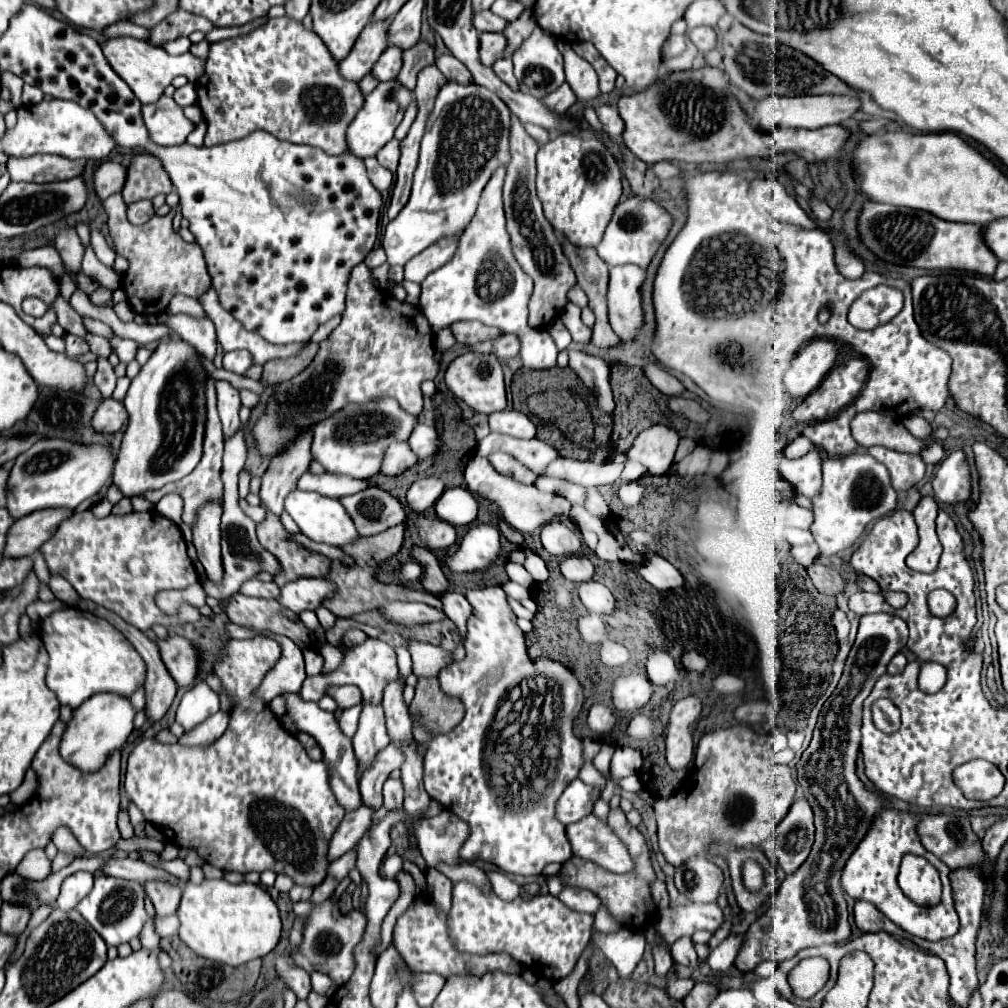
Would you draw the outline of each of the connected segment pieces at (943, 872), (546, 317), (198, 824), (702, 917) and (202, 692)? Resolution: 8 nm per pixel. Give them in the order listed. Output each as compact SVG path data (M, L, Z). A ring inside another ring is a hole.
M892 809L890 813L880 813L876 817L872 829L864 837L864 841L858 845L858 849L852 853L850 861L846 863L846 867L842 871L842 887L852 899L870 901L880 911L886 911L886 915L892 917L892 921L896 925L904 927L908 933L924 937L924 939L946 939L946 935L954 935L954 931L958 931L958 915L954 911L952 887L948 881L950 869L944 867L938 857L926 853L926 849L922 847L918 833L916 833L918 819L914 815L918 815L918 813L908 813L908 811L898 811L898 809ZM906 853L920 855L938 869L940 881L942 881L942 901L938 901L936 905L932 905L932 907L916 905L898 887L898 881L896 881L898 867Z
M512 115L510 163L506 167L506 183L504 183L504 211L516 261L520 263L524 273L530 275L534 281L534 293L528 303L530 311L528 325L534 329L544 329L566 307L568 303L566 293L572 285L576 285L576 275L562 251L558 235L554 233L552 225L546 221L542 213L542 203L536 195L536 153L538 153L538 143L526 133L518 117Z
M270 637L228 641L214 667L226 693L234 701L230 711L232 719L224 735L208 747L182 747L178 743L162 745L154 739L140 741L128 757L124 789L138 805L144 819L156 825L170 843L196 849L206 863L222 871L262 873L270 869L292 877L296 885L320 885L328 869L326 847L330 835L336 831L346 811L338 807L334 793L326 783L324 763L314 763L300 741L284 729L282 721L270 711L270 707L254 697L254 689L280 657L281 648Z
M686 903L682 907L668 907L668 911L660 911L660 919L656 923L656 929L664 935L668 943L674 943L682 935L692 935L698 929L714 933L724 921L724 913L716 903Z
M200 680L182 697L176 713L176 721L184 727L184 731L192 731L196 725L200 725L210 715L214 715L218 709L220 709L218 694L204 680Z

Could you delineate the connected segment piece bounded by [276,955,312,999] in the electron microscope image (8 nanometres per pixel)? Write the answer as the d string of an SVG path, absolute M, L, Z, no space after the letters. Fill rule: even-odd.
M278 955L276 957L276 971L278 975L282 975L288 983L288 987L296 993L298 999L306 999L308 993L312 991L310 987L310 975L302 969L298 969L292 959L288 959L288 955Z

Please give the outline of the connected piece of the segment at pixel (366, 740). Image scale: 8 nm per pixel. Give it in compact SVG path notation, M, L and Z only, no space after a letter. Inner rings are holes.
M364 705L360 715L360 725L356 735L352 737L354 755L358 759L358 777L372 767L376 755L390 743L386 735L384 711L380 705Z

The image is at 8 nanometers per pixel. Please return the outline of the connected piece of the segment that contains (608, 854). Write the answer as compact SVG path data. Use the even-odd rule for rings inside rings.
M594 813L586 815L578 823L570 823L566 835L572 843L574 855L578 857L590 859L614 873L628 873L634 867L626 847L612 833L608 823Z

